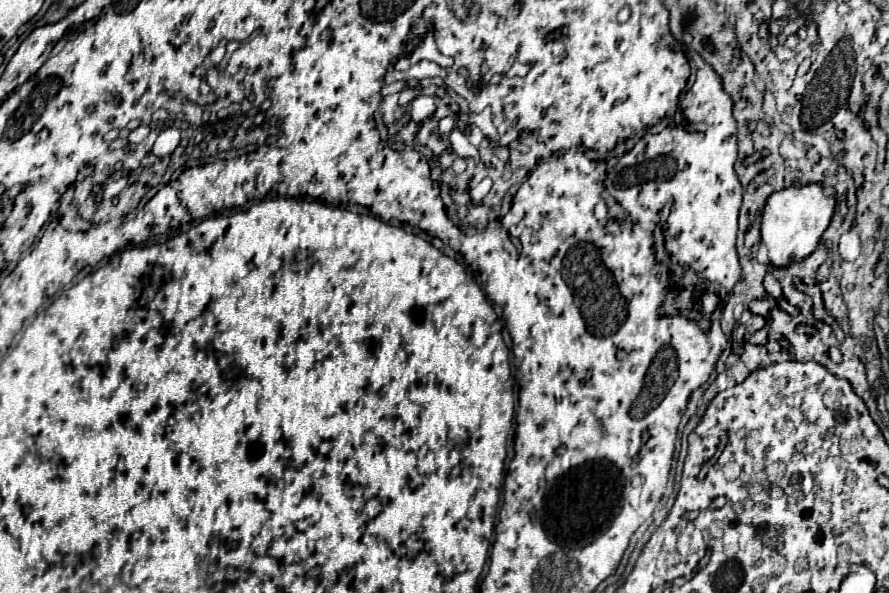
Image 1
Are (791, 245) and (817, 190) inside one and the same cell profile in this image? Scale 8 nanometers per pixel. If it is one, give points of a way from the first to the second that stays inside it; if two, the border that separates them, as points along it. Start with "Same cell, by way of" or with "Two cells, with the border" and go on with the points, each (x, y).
Same cell, by way of (786, 242)

